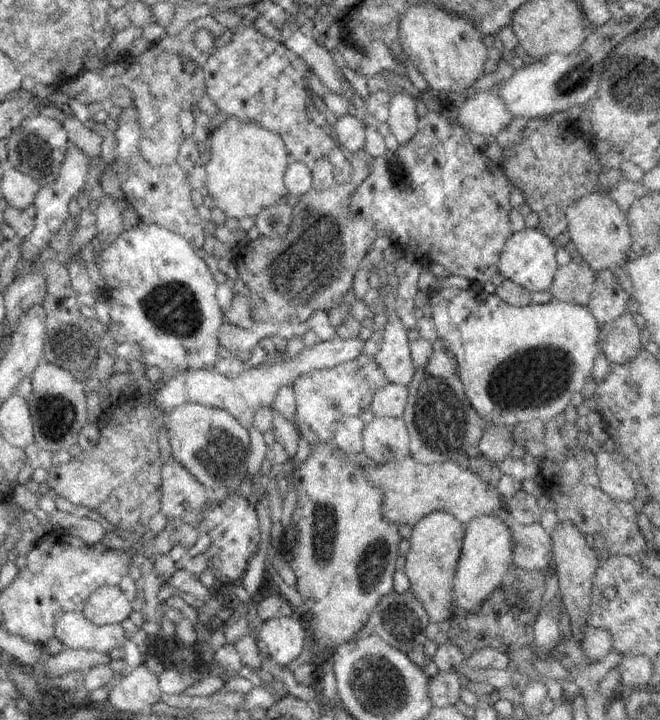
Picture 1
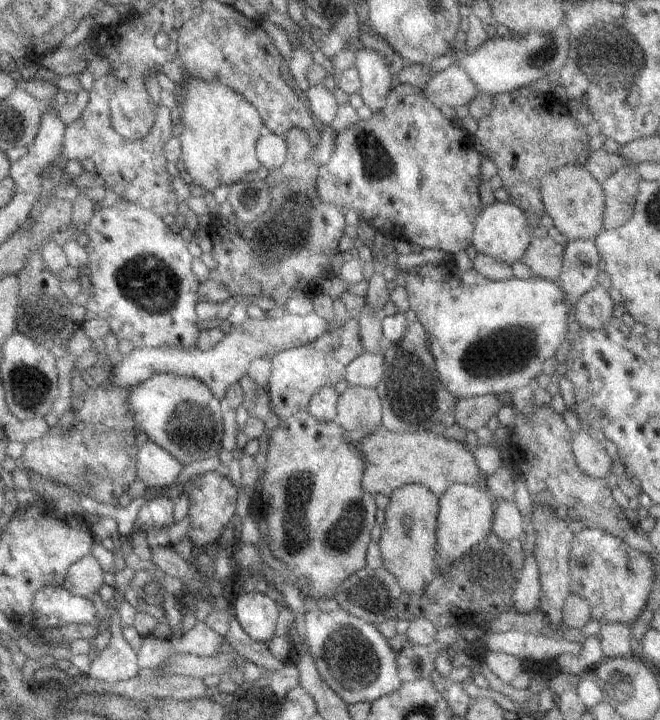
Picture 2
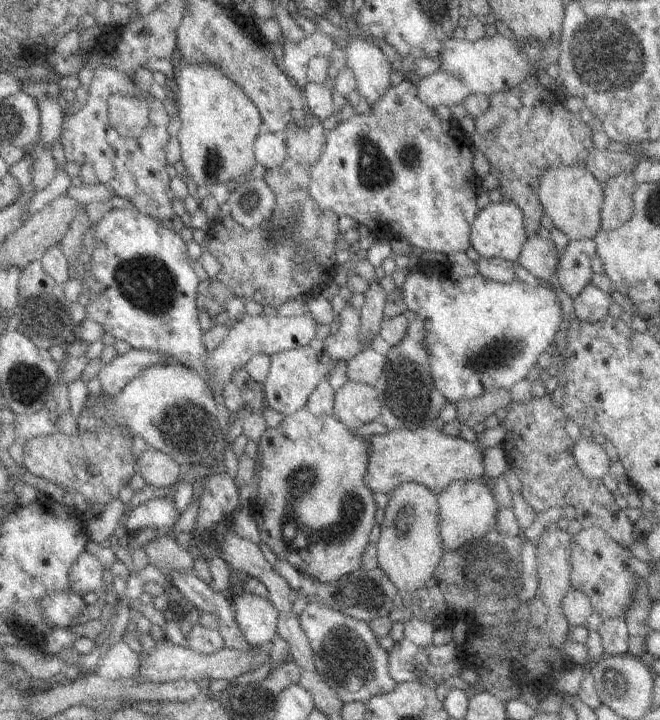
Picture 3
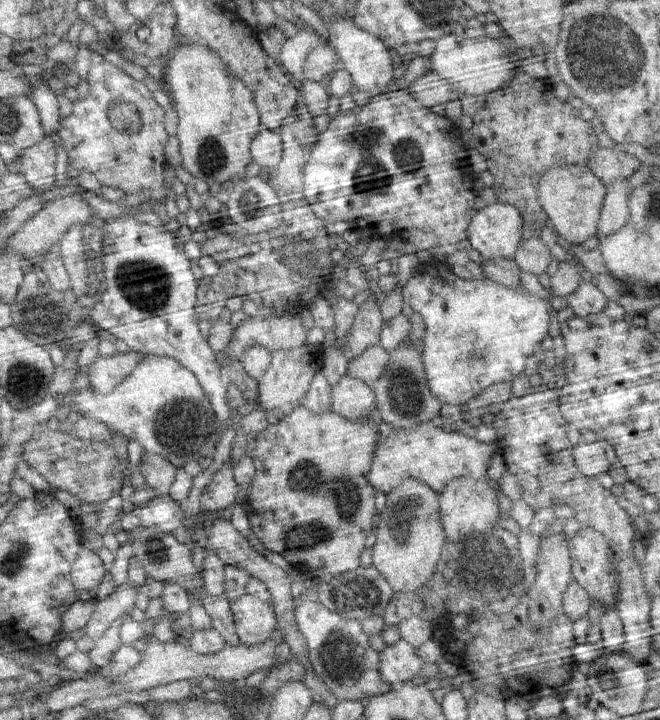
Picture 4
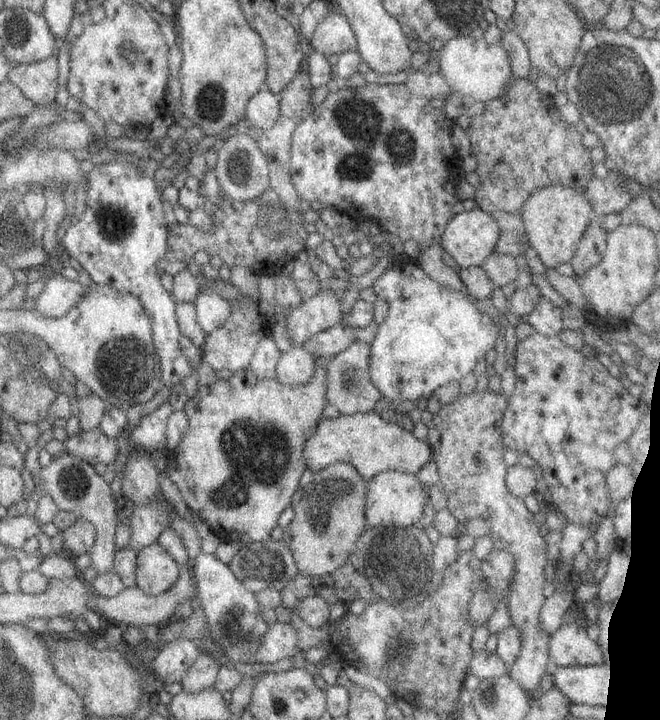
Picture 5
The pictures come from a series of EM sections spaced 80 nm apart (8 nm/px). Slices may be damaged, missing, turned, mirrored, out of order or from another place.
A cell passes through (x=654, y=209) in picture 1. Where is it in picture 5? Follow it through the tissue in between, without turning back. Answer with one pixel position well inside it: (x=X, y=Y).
(x=591, y=247)

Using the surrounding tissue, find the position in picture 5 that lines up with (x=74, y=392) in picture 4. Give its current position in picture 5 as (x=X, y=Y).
(x=29, y=312)

